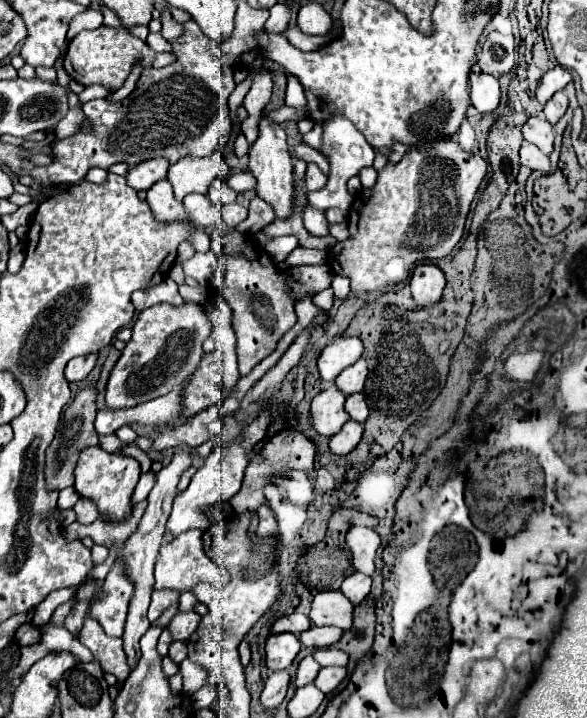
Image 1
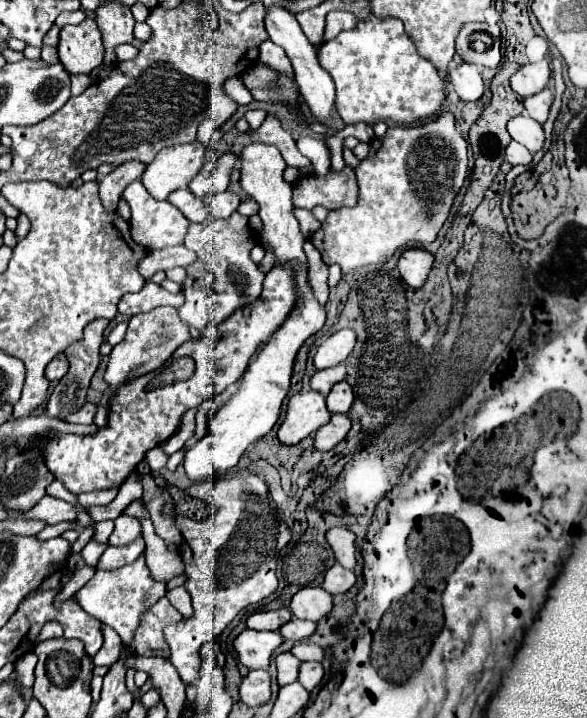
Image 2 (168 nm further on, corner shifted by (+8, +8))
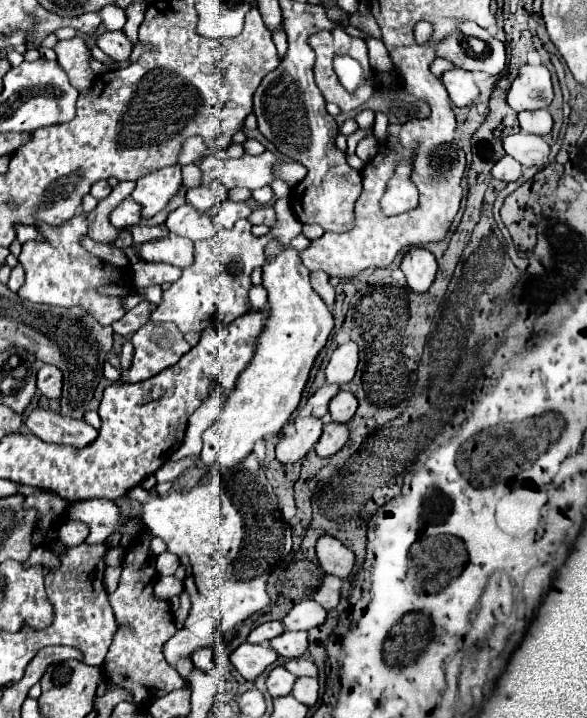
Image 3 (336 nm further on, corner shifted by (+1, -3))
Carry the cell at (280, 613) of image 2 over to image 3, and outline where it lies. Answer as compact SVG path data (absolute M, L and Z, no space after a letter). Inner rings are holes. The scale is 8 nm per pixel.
M269 621L269 623L263 623L263 625L257 625L255 629L251 629L249 637L247 637L247 643L267 643L271 641L273 637L281 635L283 633L283 627L281 627L281 621Z

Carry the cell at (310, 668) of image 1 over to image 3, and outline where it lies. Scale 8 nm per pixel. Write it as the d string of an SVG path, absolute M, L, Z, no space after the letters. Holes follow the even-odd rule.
M275 667L265 679L265 687L271 697L289 695L293 689L293 679L295 679L295 675L291 675L289 671L285 671L283 667Z

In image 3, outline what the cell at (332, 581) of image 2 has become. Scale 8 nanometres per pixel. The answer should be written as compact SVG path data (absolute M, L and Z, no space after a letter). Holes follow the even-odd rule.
M325 575L325 577L321 579L321 585L319 585L319 589L317 589L317 593L315 593L313 599L315 599L323 609L331 611L331 609L337 607L337 603L339 603L341 583L343 583L343 581L341 581L339 577Z

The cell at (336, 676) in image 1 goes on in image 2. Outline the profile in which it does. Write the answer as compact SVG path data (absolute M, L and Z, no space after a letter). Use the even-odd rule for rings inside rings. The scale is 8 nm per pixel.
M302 662L298 682L300 682L306 690L312 690L316 684L320 684L322 676L324 676L324 666L322 666L322 662Z

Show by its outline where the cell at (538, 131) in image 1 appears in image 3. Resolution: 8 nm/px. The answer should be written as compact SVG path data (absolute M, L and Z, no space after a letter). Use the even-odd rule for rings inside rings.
M515 133L515 135L507 135L501 143L503 143L503 151L511 155L515 161L523 163L523 167L547 165L549 145L537 135Z

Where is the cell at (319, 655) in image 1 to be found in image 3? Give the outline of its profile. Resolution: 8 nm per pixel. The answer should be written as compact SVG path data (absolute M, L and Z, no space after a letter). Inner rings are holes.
M303 657L293 659L293 661L287 661L283 667L289 669L295 677L303 677L303 675L309 675L311 677L311 675L317 675L317 667L313 665L313 661L303 659Z

